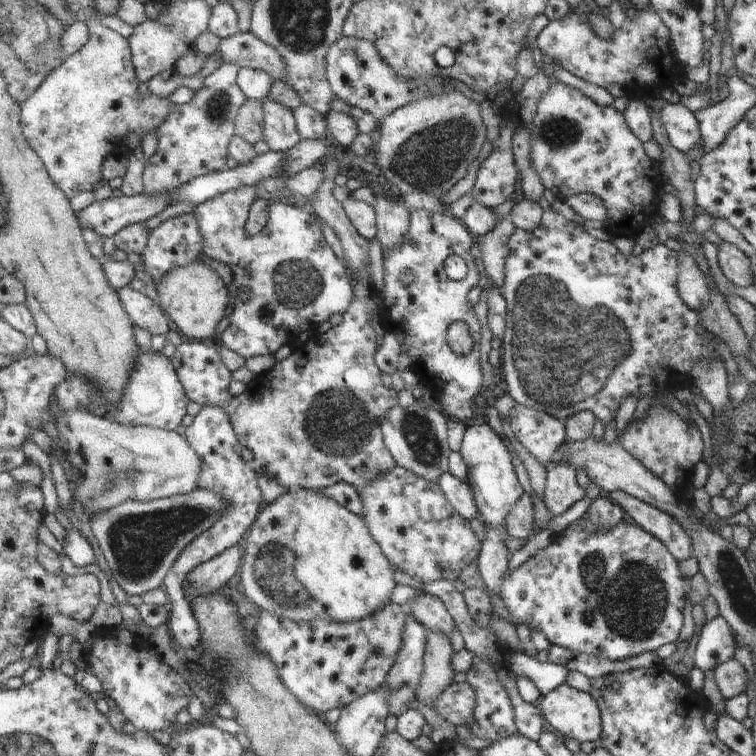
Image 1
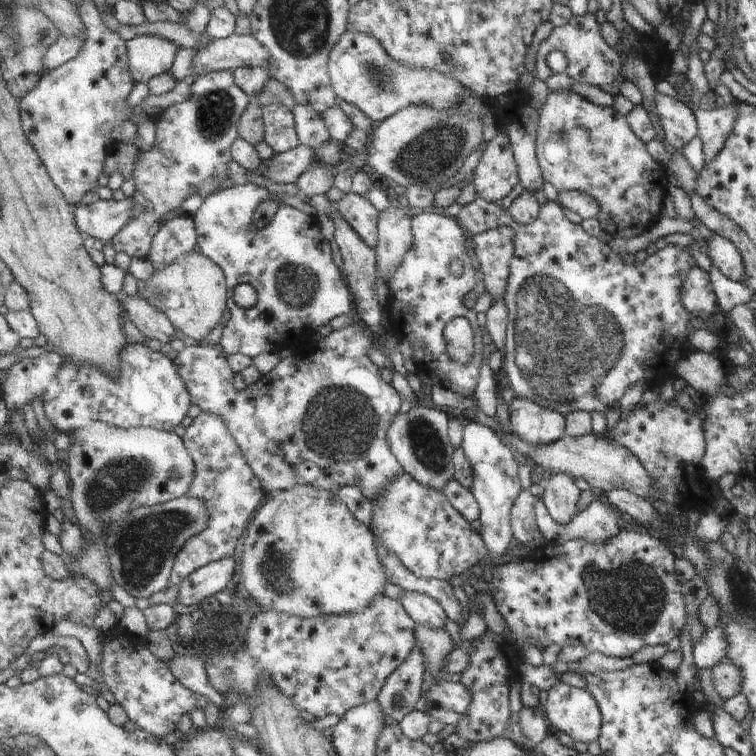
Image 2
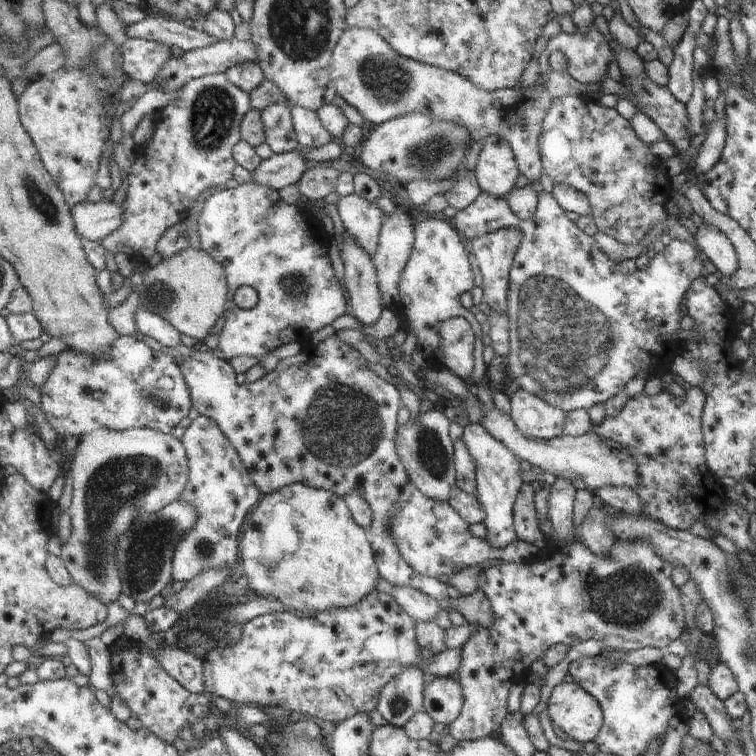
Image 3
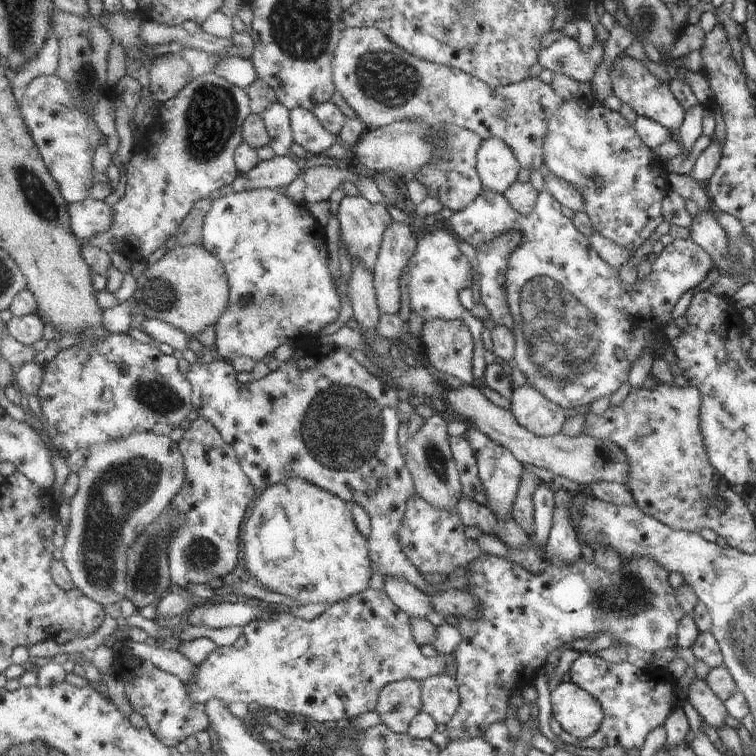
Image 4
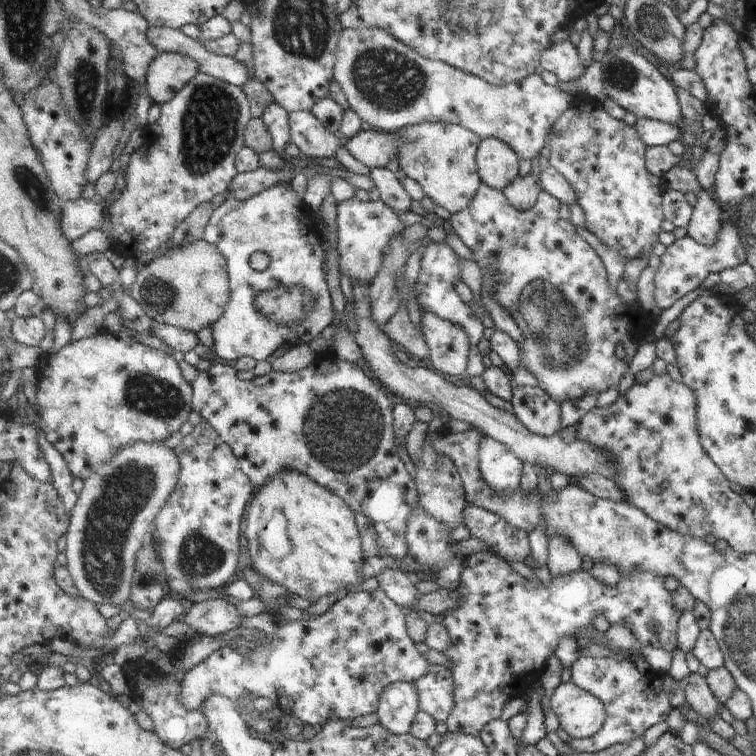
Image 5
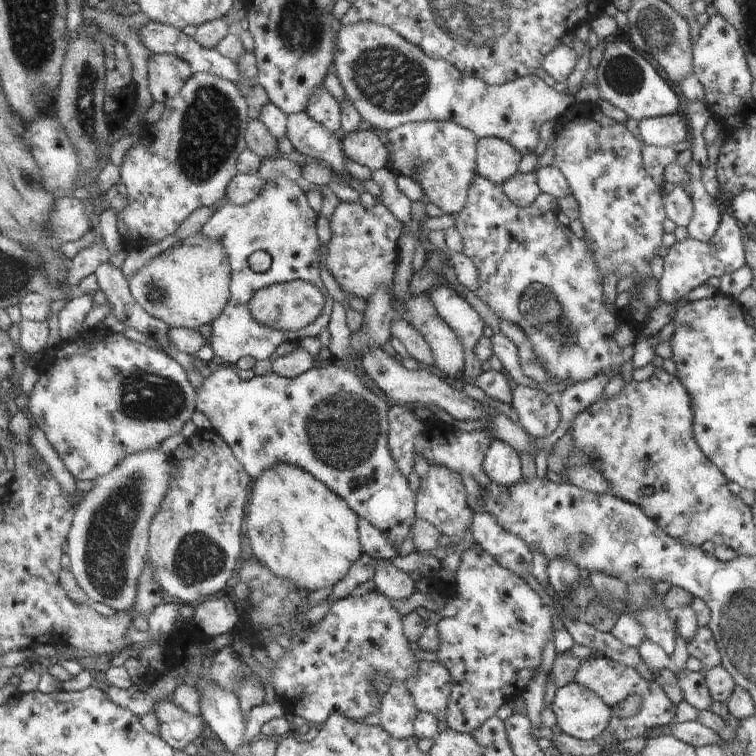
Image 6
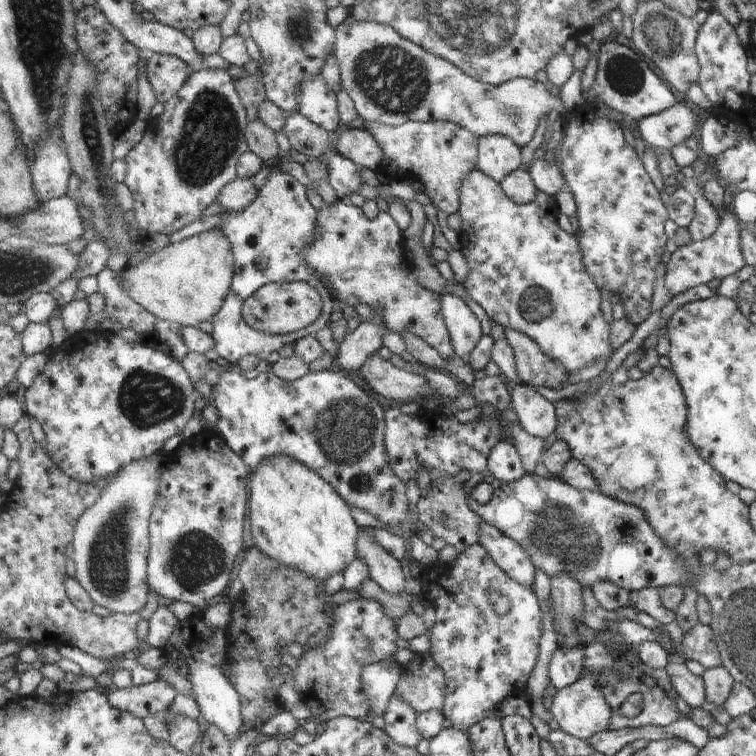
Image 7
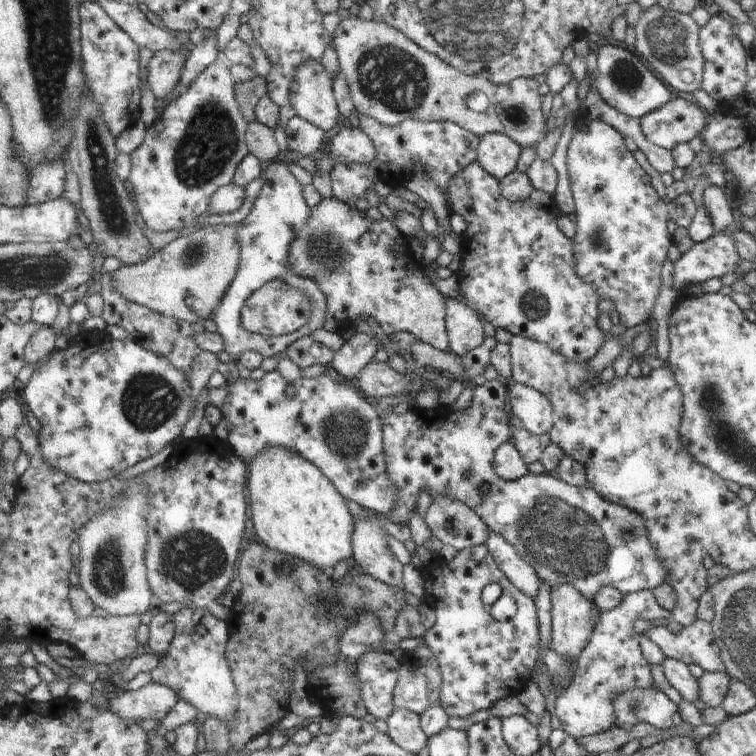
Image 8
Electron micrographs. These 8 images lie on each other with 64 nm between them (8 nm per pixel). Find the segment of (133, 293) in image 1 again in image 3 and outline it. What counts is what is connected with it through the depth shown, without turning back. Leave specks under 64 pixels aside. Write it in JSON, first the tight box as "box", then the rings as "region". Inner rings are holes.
{"box":[135,307,183,349],"region":[[[141,307],[137,310],[135,318],[137,330],[144,336],[159,341],[163,347],[175,349],[175,346],[183,344],[183,341],[181,343],[181,335],[183,337],[183,334],[165,318],[161,318],[159,314],[153,314],[151,310]]]}

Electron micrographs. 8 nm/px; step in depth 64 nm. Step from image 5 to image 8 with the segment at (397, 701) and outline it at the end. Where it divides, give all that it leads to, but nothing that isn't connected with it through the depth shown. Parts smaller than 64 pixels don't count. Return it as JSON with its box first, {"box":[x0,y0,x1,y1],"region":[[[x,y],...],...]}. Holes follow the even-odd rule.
{"box":[387,709,430,754],"region":[[[394,709],[393,716],[387,721],[389,736],[407,752],[419,754],[423,748],[429,748],[430,739],[421,728],[421,718],[410,710]]]}

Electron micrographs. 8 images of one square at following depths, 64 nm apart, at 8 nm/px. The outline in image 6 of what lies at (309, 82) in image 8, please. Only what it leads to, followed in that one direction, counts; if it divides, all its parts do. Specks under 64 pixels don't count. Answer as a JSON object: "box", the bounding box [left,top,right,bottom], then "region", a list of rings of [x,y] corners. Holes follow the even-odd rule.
{"box":[305,86,342,132],"region":[[[324,86],[313,92],[305,112],[331,132],[339,132],[342,128],[340,102]]]}

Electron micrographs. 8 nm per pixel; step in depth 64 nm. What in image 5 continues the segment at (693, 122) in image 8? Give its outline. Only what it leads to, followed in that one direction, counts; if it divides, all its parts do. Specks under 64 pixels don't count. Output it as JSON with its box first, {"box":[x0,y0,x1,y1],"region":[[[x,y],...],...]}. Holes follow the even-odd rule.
{"box":[632,118,681,146],"region":[[[638,118],[632,126],[645,146],[667,146],[679,140],[681,130],[679,124],[669,124],[659,120]]]}

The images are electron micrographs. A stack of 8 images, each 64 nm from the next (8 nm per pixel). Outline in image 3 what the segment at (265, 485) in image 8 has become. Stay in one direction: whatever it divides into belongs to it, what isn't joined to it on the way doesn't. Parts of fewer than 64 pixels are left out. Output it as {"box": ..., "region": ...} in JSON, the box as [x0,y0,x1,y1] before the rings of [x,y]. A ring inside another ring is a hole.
{"box":[241,482,382,615],"region":[[[295,482],[277,492],[265,493],[257,502],[243,529],[241,558],[251,595],[255,592],[258,598],[280,601],[283,606],[303,614],[316,615],[327,610],[355,606],[377,590],[382,578],[369,531],[353,518],[345,498],[303,482]]]}

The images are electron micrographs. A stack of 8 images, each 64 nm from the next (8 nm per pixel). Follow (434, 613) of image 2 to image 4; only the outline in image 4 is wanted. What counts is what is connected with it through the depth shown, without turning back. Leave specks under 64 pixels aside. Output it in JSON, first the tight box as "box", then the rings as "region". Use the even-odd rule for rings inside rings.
{"box":[382,575,435,618],"region":[[[384,575],[382,578],[384,581],[383,590],[410,617],[427,618],[435,610],[431,600],[427,598],[428,594],[419,590],[417,586],[413,586],[411,582],[407,582],[403,578],[391,578],[391,576]]]}

